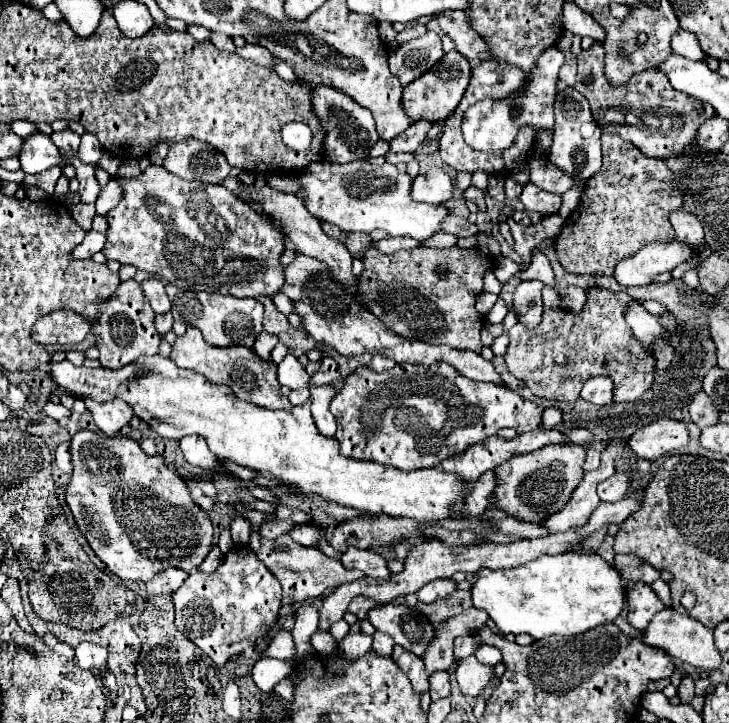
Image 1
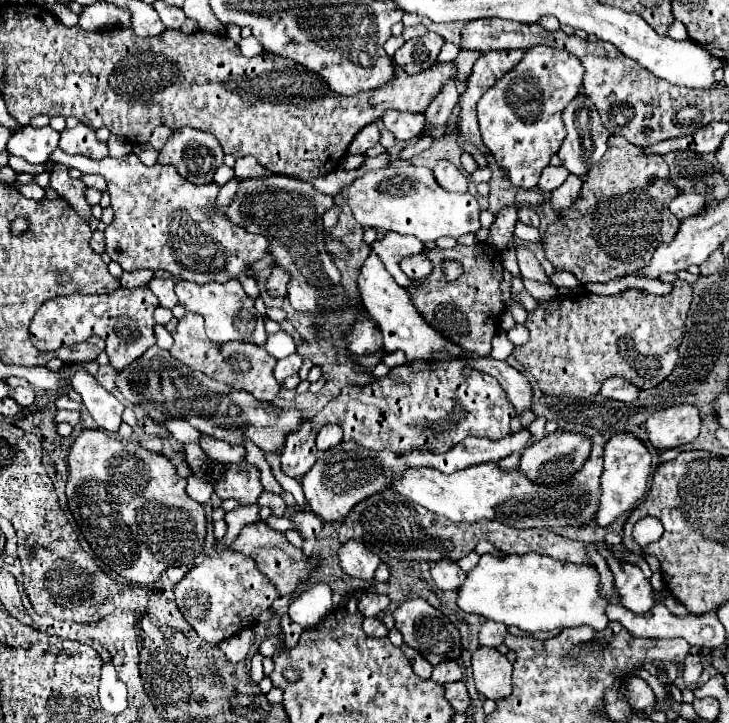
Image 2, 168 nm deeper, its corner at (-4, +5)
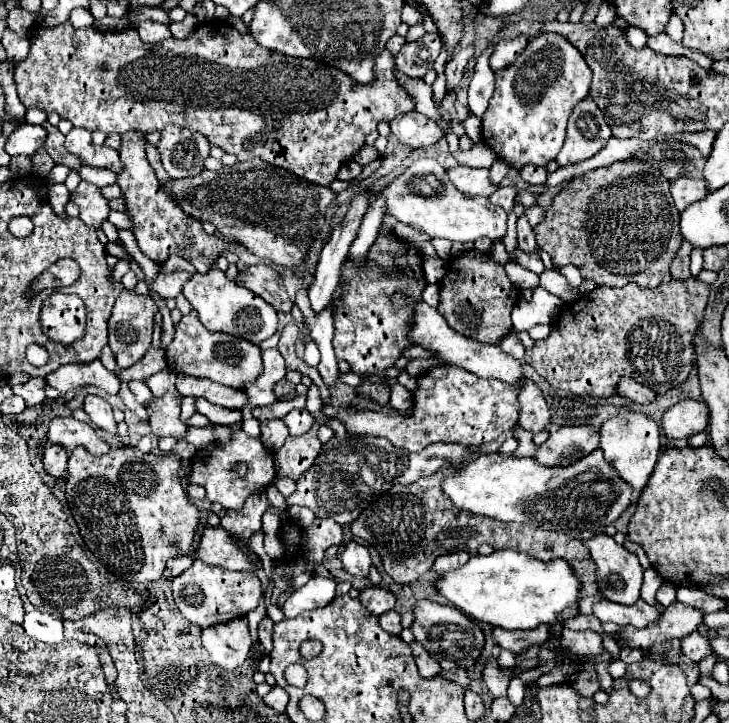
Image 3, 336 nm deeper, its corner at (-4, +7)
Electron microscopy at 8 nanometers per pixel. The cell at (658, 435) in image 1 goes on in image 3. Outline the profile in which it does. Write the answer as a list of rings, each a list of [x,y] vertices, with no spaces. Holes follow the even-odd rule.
[[[683,399],[669,407],[663,415],[661,427],[669,439],[689,439],[707,427],[709,409],[705,403],[695,399]]]

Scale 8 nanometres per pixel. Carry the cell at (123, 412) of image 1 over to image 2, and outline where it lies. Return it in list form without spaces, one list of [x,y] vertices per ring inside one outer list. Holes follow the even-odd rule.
[[[77,371],[71,387],[81,395],[83,405],[95,419],[95,423],[109,433],[117,433],[121,425],[121,413],[125,409],[123,403],[119,403],[109,391],[105,391],[87,371]]]

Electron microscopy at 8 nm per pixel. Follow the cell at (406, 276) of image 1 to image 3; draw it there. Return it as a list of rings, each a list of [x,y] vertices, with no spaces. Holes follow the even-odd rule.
[[[477,249],[465,251],[449,261],[449,269],[439,283],[437,311],[457,333],[481,343],[497,343],[511,331],[511,309],[519,301],[517,289],[505,275],[505,269],[489,253]]]

